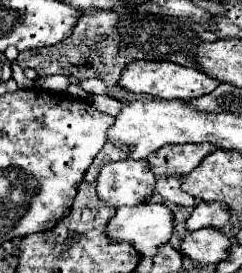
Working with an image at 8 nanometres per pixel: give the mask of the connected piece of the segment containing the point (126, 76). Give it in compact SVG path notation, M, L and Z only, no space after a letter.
M135 60L129 66L125 66L125 70L121 72L121 80L117 82L117 86L121 86L127 92L133 92L133 94L149 94L149 96L161 98L161 100L171 100L171 98L191 100L191 98L199 98L203 94L213 92L219 86L219 82L213 80L213 78L209 78L207 74L195 70L195 68L177 66L173 62Z

